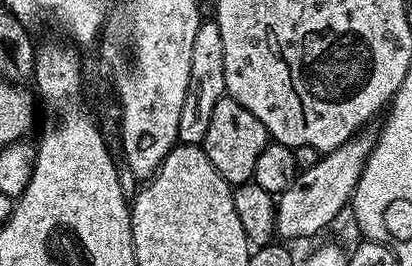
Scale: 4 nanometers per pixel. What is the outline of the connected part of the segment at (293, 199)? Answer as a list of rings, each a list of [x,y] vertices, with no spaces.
[[[362,130],[353,135],[339,149],[326,151],[311,169],[300,172],[286,191],[276,196],[276,234],[285,239],[309,239],[317,235],[341,210],[350,206],[353,190],[365,168],[365,162],[375,142],[374,132]]]

